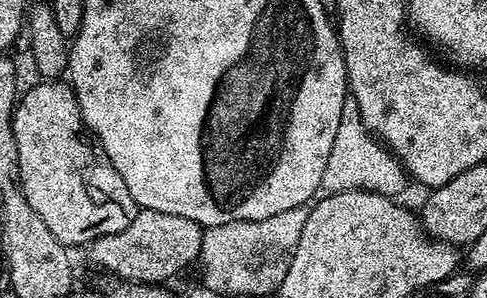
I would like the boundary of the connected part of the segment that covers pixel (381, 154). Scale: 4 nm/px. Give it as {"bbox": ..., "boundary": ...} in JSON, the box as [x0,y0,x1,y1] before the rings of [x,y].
{"bbox":[321,97,410,199],"boundary":[[[347,97],[343,101],[341,118],[338,121],[337,134],[326,161],[326,170],[322,171],[321,190],[329,193],[345,193],[347,190],[366,189],[384,197],[398,199],[402,197],[410,179],[403,165],[388,149],[368,132],[357,100]]]}

